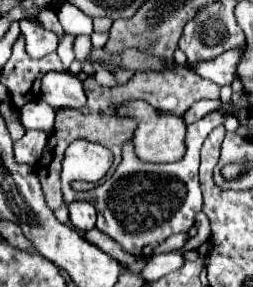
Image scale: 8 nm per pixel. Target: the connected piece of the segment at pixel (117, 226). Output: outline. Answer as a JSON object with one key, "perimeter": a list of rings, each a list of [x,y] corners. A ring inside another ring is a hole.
{"perimeter":[[[217,110],[189,124],[185,140],[187,152],[179,162],[173,164],[147,164],[137,158],[133,144],[125,142],[123,160],[117,166],[117,172],[113,172],[103,186],[97,186],[89,192],[63,190],[63,202],[69,204],[73,198],[93,202],[97,210],[97,228],[121,244],[125,252],[139,258],[149,258],[153,248],[163,244],[171,234],[187,232],[193,226],[195,214],[203,206],[197,178],[199,152],[209,132],[219,124],[223,124],[223,114]]]}

